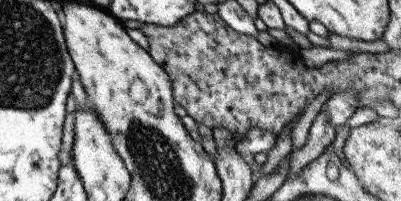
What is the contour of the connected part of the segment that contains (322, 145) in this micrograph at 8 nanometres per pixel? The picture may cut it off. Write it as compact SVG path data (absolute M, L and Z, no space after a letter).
M322 109L310 126L305 144L292 151L288 177L295 177L312 159L318 158L334 142L336 134L335 126L329 123L328 114Z

